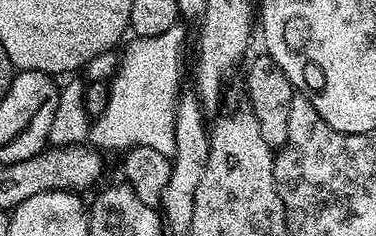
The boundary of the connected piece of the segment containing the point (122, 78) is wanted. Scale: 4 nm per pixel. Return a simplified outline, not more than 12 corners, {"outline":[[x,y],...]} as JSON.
{"outline":[[184,31],[133,38],[93,148],[176,153]]}

